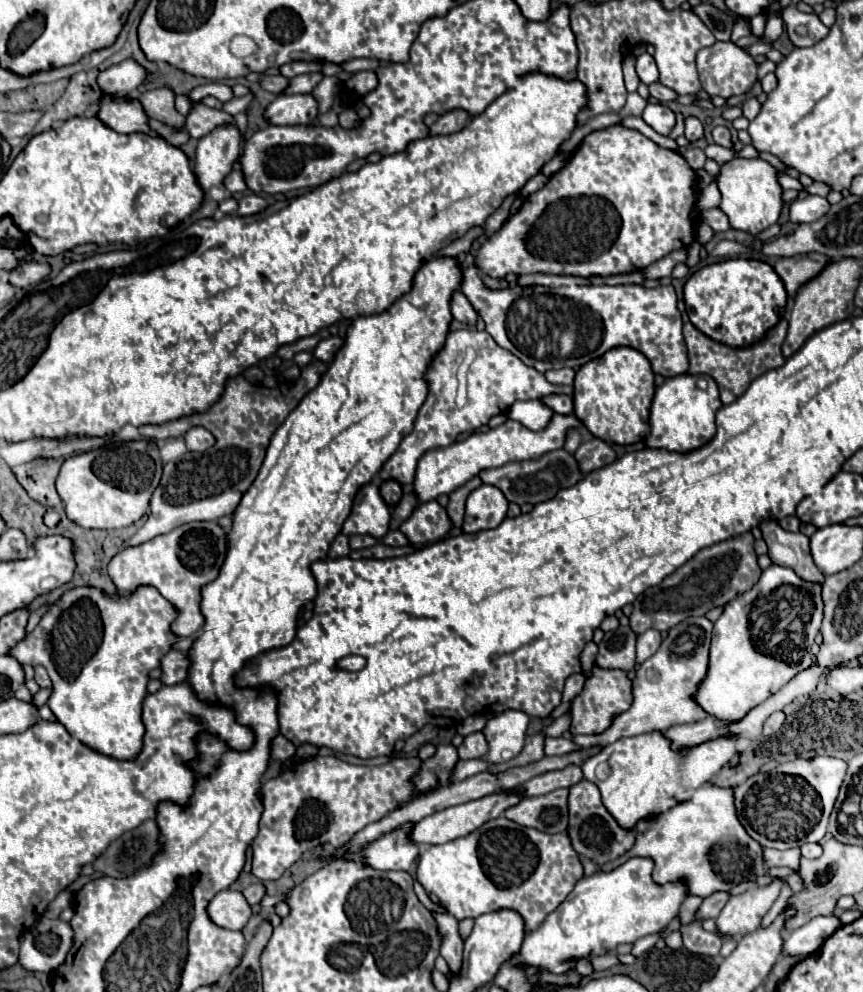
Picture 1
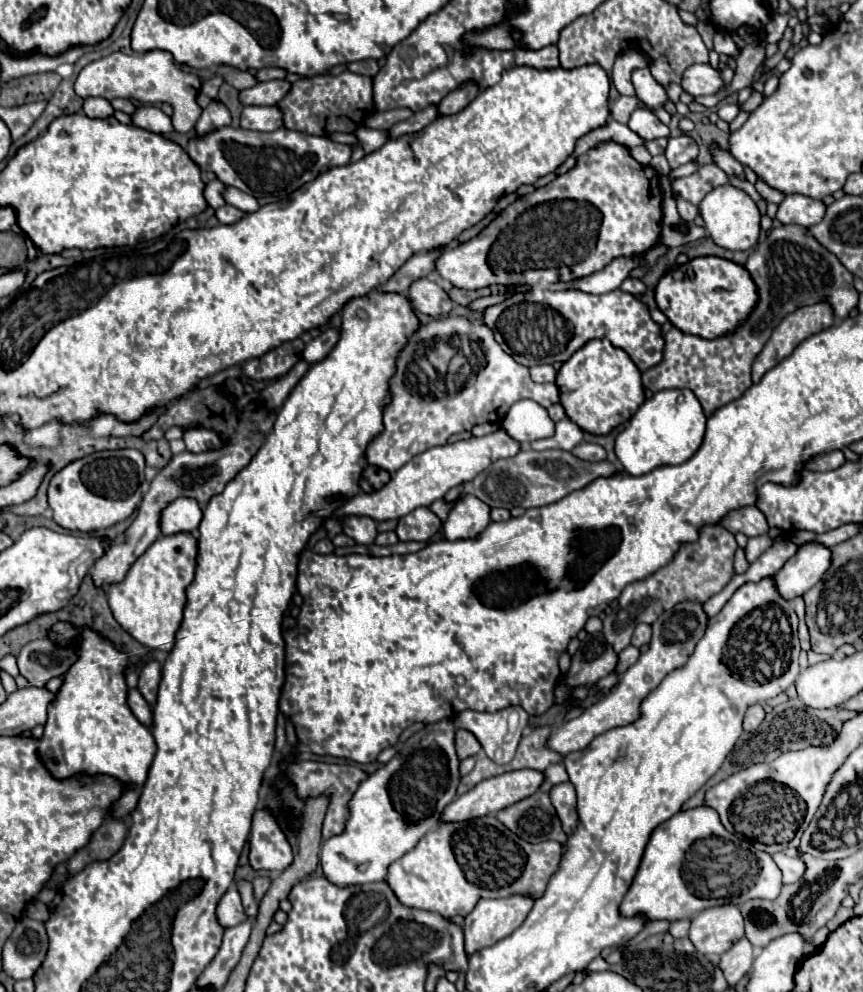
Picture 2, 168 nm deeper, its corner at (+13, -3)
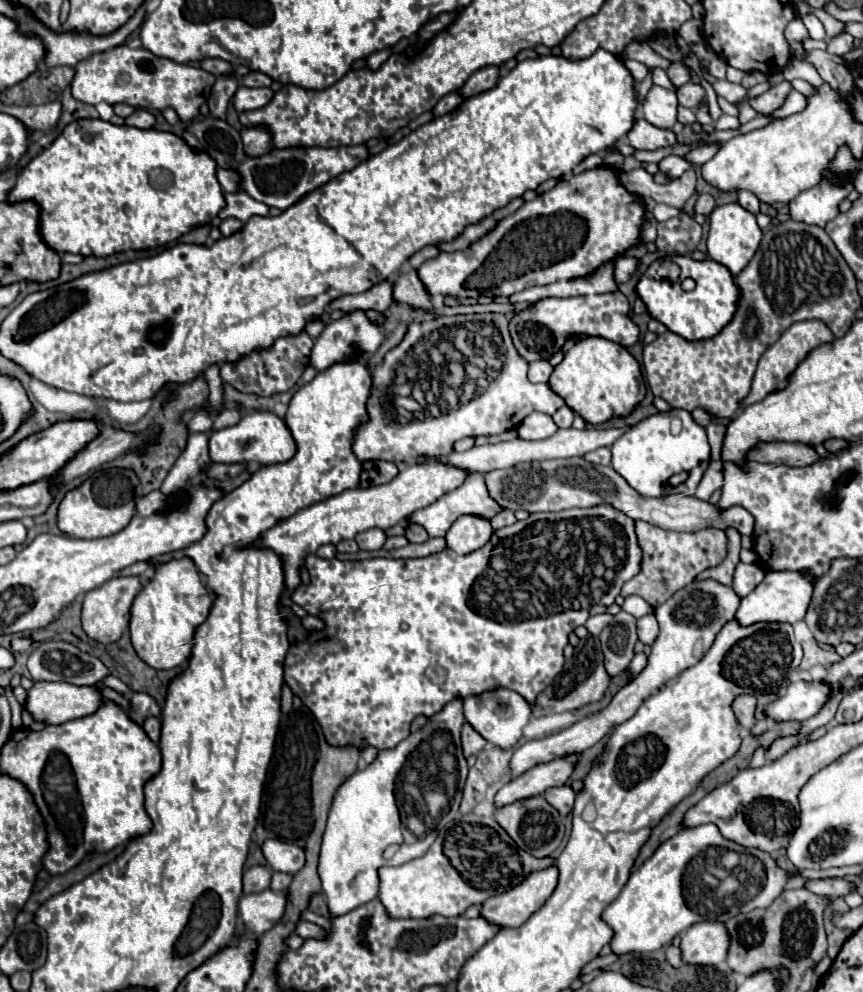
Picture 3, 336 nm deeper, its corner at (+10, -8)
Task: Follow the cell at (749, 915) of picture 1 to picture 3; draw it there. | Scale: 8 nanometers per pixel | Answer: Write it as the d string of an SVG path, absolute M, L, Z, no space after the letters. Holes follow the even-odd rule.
M721 922L693 924L681 936L681 958L685 964L717 966L725 962L729 950L729 934Z

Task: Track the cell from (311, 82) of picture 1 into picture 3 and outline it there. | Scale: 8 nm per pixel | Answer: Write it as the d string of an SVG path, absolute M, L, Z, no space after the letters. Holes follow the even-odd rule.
M239 86L235 96L233 96L233 106L235 106L237 112L255 110L255 108L263 108L271 98L273 98L273 90L271 88Z

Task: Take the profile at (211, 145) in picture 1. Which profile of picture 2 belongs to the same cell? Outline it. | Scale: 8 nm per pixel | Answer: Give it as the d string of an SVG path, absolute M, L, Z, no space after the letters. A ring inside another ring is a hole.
M212 101L200 115L196 123L196 135L204 135L204 131L212 131L212 127L230 125L230 113L222 103Z

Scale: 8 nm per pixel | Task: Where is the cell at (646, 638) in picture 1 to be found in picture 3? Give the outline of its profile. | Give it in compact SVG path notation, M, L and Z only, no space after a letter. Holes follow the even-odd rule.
M653 614L637 620L637 634L639 634L639 640L643 644L653 644L655 642L655 638L659 634L659 628L657 628L657 620L655 620Z

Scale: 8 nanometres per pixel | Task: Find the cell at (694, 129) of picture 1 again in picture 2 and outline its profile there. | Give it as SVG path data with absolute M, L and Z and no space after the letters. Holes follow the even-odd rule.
M678 135L678 137L668 137L668 147L666 147L666 159L672 169L694 161L698 155L698 145L690 135Z

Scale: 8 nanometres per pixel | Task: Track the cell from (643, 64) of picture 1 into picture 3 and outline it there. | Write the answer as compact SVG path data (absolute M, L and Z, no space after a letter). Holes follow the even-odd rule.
M653 86L643 102L645 120L657 128L671 130L677 122L677 96L673 90Z

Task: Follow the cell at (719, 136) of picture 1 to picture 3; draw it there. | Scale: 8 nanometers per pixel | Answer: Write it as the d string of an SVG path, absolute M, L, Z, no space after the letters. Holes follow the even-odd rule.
M741 190L739 194L737 194L737 198L739 198L739 204L743 206L743 208L747 208L747 212L751 212L751 214L759 214L759 200L757 200L757 196L755 194L751 194L751 192L747 192L747 190Z

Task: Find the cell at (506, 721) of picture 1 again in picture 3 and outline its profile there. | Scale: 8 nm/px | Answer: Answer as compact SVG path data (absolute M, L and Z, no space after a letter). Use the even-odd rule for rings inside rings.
M497 688L491 692L483 692L483 696L467 696L465 704L463 704L463 712L465 712L467 722L487 742L491 742L499 748L515 746L521 738L521 730L525 728L525 724L531 718L531 706L527 704L527 700L523 700L523 696L519 696L517 692L511 692L509 688Z

